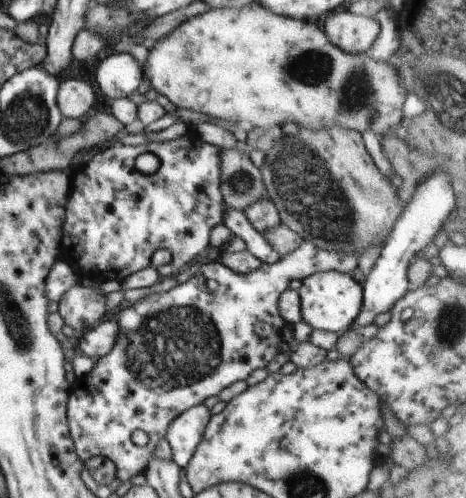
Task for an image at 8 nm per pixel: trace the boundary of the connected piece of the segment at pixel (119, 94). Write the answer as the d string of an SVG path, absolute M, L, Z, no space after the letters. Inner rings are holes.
M114 53L96 68L96 82L109 100L127 97L140 86L143 66L129 53Z

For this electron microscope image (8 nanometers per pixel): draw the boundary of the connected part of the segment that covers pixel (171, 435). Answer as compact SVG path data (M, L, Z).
M204 403L177 416L168 427L165 439L170 443L173 461L182 469L190 462L210 422L210 409Z

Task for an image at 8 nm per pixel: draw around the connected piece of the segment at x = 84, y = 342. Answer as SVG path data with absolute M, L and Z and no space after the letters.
M114 320L102 321L98 326L78 335L78 350L93 360L106 356L118 338L120 327Z

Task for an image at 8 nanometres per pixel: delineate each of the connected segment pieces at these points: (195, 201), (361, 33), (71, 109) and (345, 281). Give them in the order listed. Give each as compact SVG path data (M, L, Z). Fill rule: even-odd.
M191 130L164 142L136 146L116 143L100 151L89 163L75 168L71 176L70 198L65 206L60 262L71 264L81 275L121 282L131 274L150 267L152 254L166 248L171 252L171 260L157 268L160 278L176 276L191 267L192 260L208 248L210 230L223 223L228 208L219 187L221 150ZM142 152L154 153L160 159L157 173L145 175L138 172L134 162Z
M350 10L334 11L325 20L325 33L330 42L350 54L370 50L380 31L376 18L357 15Z
M64 78L59 85L57 103L63 117L82 118L94 106L96 93L87 81Z
M338 271L316 272L302 280L297 290L301 300L303 320L290 327L296 345L308 341L313 329L341 334L351 328L363 303L363 285L352 274Z

